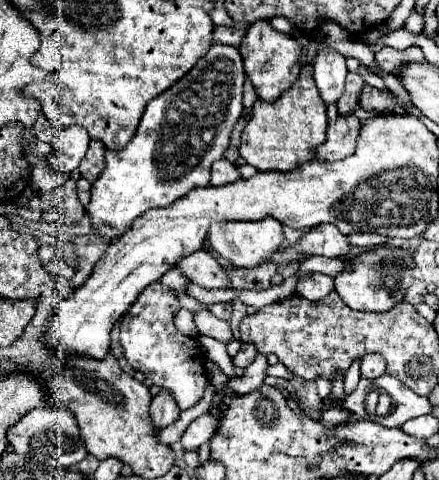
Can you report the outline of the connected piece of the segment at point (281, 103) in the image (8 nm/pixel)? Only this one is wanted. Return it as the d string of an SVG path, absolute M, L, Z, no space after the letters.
M303 64L301 74L291 90L279 96L275 102L255 102L251 120L241 134L239 154L247 160L247 164L257 170L293 170L301 162L309 162L315 158L317 144L325 142L327 130L327 114L325 104L317 94L317 86L313 80L313 64Z

